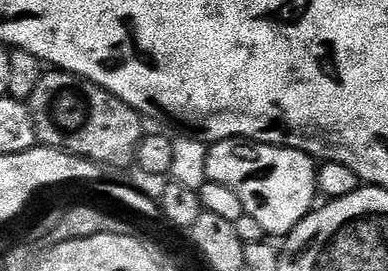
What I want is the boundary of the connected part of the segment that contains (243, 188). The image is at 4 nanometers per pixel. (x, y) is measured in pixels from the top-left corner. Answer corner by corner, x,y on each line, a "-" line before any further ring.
237,138
216,142
208,149
207,181
233,188
241,199
243,213
260,222
268,236
290,234
292,228
311,213
319,188
317,162
311,155
287,146
267,146
264,142

